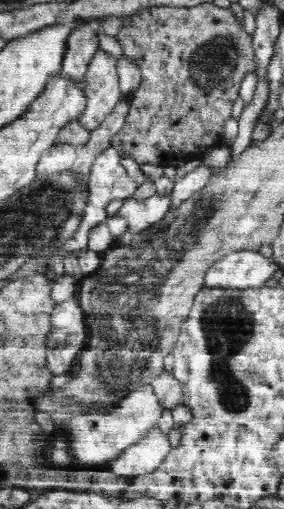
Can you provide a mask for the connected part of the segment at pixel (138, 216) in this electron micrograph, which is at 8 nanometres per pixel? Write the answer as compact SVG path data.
M173 193L156 194L146 199L134 196L122 200L119 211L107 219L108 228L115 237L124 232L142 232L161 221L173 207Z

